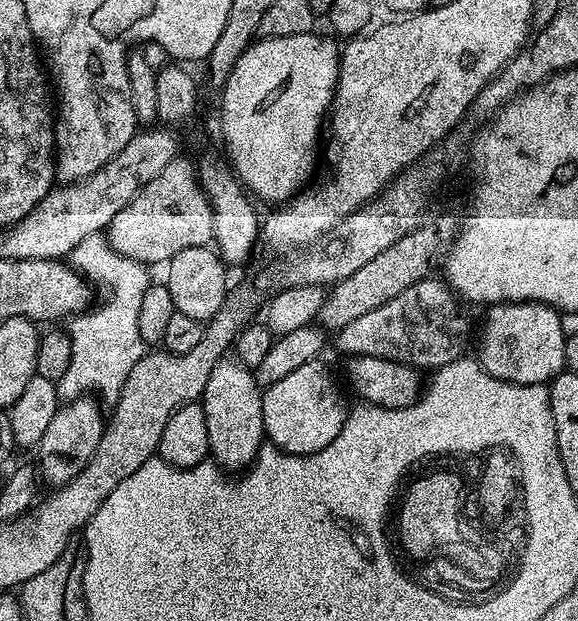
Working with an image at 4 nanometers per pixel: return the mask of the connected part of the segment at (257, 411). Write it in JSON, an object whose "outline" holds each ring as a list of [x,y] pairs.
{"outline":[[[237,357],[222,358],[212,368],[200,405],[208,423],[208,444],[213,461],[227,472],[242,472],[254,465],[258,450],[264,445],[263,387],[258,385],[255,371],[249,370]]]}

